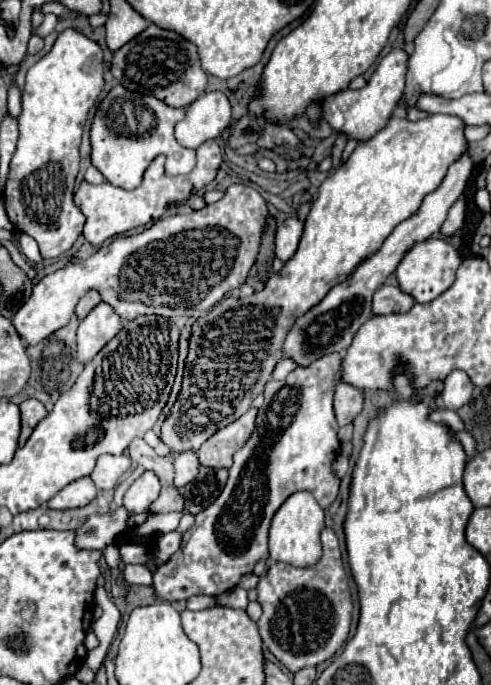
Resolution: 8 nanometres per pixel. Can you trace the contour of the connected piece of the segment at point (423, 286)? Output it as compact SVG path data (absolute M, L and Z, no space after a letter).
M428 238L424 242L416 242L404 254L400 264L396 266L396 280L404 292L408 292L410 296L414 296L418 302L424 304L424 302L438 298L442 292L446 292L452 286L460 262L462 262L460 254L446 240Z

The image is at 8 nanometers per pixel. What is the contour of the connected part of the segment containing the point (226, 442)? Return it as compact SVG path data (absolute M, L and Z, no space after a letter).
M250 408L246 414L242 414L242 418L210 436L196 452L200 464L208 468L230 468L234 452L246 444L248 436L252 434L254 422L256 408Z

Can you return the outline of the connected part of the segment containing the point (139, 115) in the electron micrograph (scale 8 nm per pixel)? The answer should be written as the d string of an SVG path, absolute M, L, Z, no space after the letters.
M114 86L100 102L90 128L92 164L104 174L104 178L118 186L132 190L142 182L142 174L148 164L164 154L170 166L170 174L188 174L196 166L196 150L184 148L174 138L174 126L184 118L184 108L172 108L154 96L134 96L124 86Z

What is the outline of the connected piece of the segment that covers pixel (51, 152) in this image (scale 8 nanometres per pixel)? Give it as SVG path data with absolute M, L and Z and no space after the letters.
M64 30L52 50L26 74L22 112L18 116L20 138L10 160L2 198L8 220L18 232L28 234L38 242L42 258L58 258L70 250L86 222L84 214L74 204L74 186L80 164L78 148L86 114L104 86L102 72L104 62L100 46L76 30Z

